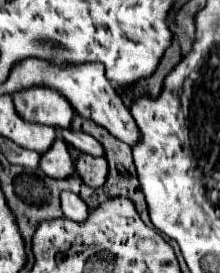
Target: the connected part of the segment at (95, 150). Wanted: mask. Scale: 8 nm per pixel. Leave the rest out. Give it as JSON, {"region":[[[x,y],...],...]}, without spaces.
{"region":[[[57,128],[57,136],[61,136],[61,138],[67,140],[71,146],[79,148],[79,150],[85,152],[85,154],[91,154],[91,156],[105,156],[105,150],[103,150],[101,142],[95,140],[95,138],[89,136],[89,134],[73,132],[71,128],[67,128],[67,130],[59,130],[59,128]]]}

